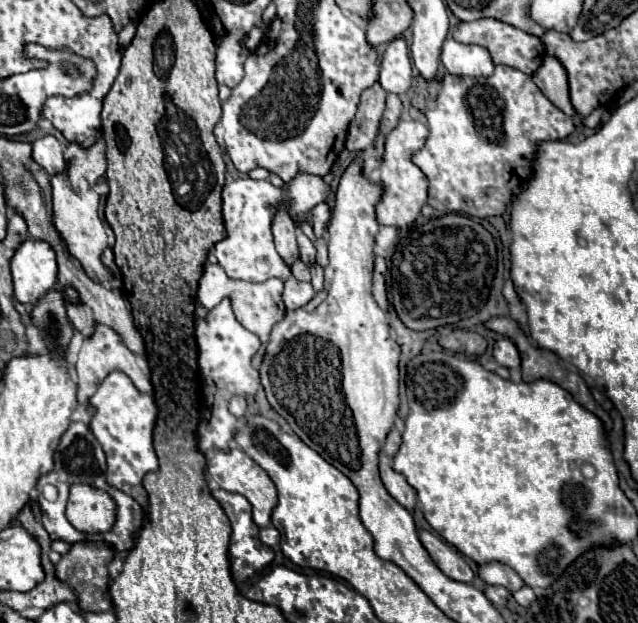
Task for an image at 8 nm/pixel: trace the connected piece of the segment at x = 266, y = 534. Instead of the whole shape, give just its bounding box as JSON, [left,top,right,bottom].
[259,525,281,547]

